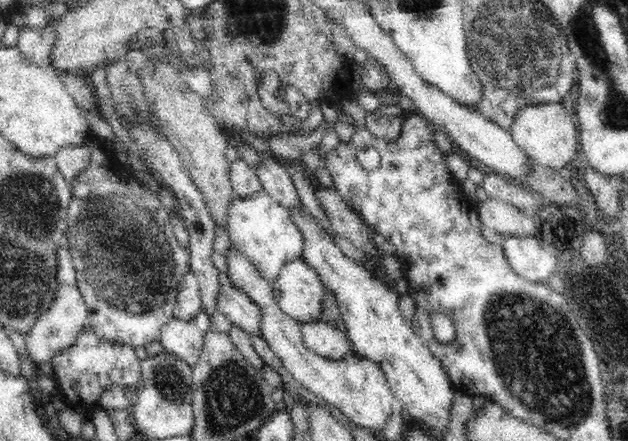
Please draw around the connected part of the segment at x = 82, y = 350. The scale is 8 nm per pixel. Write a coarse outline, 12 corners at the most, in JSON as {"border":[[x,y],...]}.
{"border":[[90,329],[54,355],[57,393],[90,423],[110,386],[139,389],[141,358]]}

